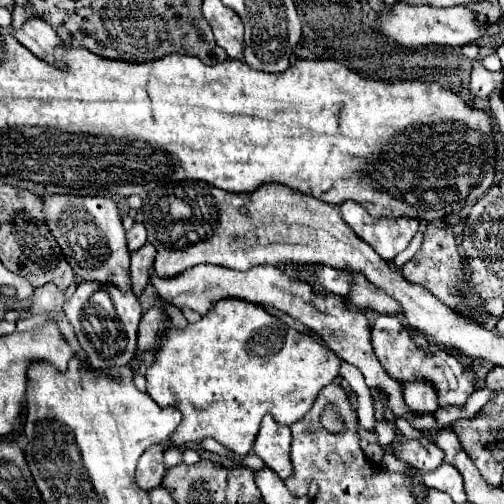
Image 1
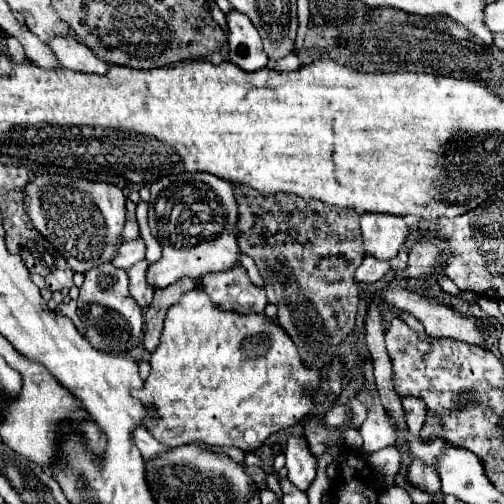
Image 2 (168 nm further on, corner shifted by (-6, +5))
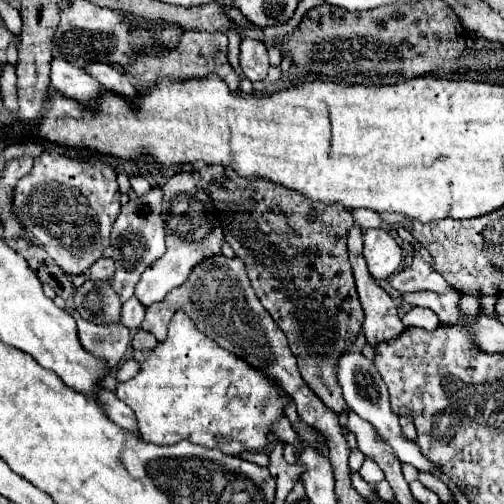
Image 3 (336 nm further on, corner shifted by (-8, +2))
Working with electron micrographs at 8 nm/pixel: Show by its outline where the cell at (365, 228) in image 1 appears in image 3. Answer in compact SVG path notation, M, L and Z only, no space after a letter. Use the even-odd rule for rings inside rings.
M368 228L364 232L364 258L370 274L376 280L386 280L400 268L402 250L386 230Z

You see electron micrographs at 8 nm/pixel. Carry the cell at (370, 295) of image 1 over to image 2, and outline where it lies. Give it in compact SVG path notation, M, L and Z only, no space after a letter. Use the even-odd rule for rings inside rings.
M400 285L384 289L382 295L384 295L384 301L386 301L388 305L392 305L392 307L396 307L396 309L400 309L400 311L404 311L404 313L410 313L410 315L414 315L416 319L420 319L422 325L424 325L424 329L426 329L426 333L432 335L432 337L450 337L450 339L466 341L466 343L470 343L470 345L480 345L480 347L484 347L484 343L488 341L486 335L482 333L482 327L480 327L478 319L474 319L474 315L470 315L470 313L458 313L458 311L454 311L452 307L440 305L440 303L436 303L434 299L422 297L422 295L414 293L414 291L408 291L408 289L400 287Z

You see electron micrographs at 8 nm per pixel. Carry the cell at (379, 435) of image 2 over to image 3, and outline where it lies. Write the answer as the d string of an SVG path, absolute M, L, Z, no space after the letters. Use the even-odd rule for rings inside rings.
M344 352L338 362L336 362L336 378L338 378L338 384L342 388L342 394L344 394L344 400L348 404L350 410L354 410L360 418L368 420L370 424L374 424L376 432L380 438L384 438L384 442L388 442L392 446L392 450L396 452L396 456L406 462L406 464L412 464L414 468L422 470L422 472L430 472L434 476L442 474L438 466L430 464L430 460L426 460L422 454L420 454L420 448L416 442L410 442L404 438L400 426L398 426L398 416L390 410L390 402L388 402L388 390L386 390L386 384L384 380L380 378L376 366L362 354L362 352Z

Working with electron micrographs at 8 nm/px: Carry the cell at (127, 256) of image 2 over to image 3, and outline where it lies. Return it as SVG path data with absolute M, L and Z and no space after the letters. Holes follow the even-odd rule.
M100 258L94 262L94 266L88 270L90 280L102 280L102 278L112 278L114 274L114 262L110 258Z

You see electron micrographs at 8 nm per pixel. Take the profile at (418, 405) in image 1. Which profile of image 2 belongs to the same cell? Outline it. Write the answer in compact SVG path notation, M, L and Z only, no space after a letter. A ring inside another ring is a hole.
M402 397L402 407L406 411L406 423L408 423L410 433L414 433L418 437L424 421L426 421L424 401L418 399L418 397Z

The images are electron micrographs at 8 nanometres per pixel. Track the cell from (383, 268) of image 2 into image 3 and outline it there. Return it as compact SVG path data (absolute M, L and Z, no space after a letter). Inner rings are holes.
M414 258L410 266L406 266L402 272L390 276L387 281L400 292L416 292L416 290L434 290L434 292L446 292L452 290L446 280L426 262L420 258Z

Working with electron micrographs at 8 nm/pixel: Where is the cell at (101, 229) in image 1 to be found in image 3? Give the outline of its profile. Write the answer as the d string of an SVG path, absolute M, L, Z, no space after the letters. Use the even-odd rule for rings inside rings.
M46 150L34 160L34 168L14 188L14 214L30 240L44 248L68 274L84 274L110 244L110 230L120 212L116 172L98 158L82 160L58 150Z

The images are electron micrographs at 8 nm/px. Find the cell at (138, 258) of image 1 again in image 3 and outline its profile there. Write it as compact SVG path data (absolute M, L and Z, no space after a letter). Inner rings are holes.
M132 296L124 306L122 306L122 324L128 328L128 330L138 330L142 320L144 320L144 312L146 308Z

